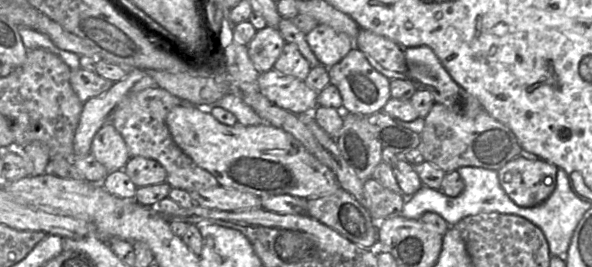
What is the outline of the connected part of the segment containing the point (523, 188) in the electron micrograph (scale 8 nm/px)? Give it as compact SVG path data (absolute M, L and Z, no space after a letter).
M522 154L497 170L501 187L520 207L533 207L546 201L557 183L558 167L537 156Z

